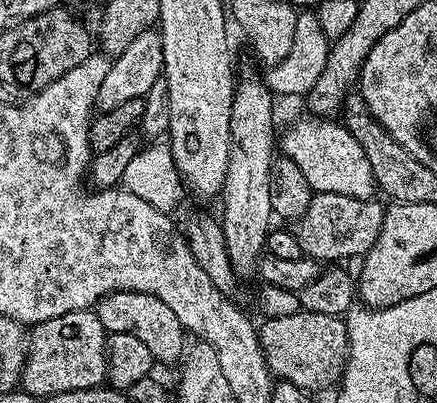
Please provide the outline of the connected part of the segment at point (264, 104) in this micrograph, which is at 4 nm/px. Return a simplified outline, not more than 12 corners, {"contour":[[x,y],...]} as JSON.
{"contour":[[236,83],[219,221],[238,279],[258,273],[275,215],[275,95]]}

